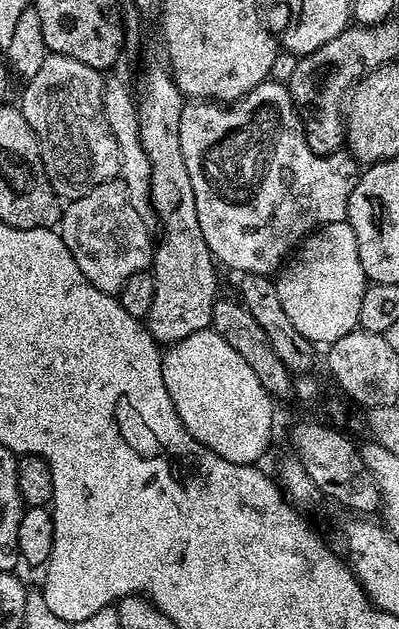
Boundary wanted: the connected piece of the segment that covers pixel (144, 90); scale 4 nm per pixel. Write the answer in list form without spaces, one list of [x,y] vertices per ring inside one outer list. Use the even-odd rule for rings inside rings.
[[[160,57],[153,58],[149,62],[149,67],[141,74],[141,84],[136,87],[135,101],[137,104],[137,120],[139,122],[139,140],[143,144],[143,150],[147,152],[147,156],[151,160],[151,200],[153,201],[153,212],[156,221],[162,222],[161,226],[161,238],[156,239],[155,249],[153,252],[153,264],[151,267],[151,273],[155,280],[155,300],[151,300],[151,312],[147,319],[147,325],[149,333],[152,334],[153,339],[159,344],[172,344],[183,340],[187,336],[191,336],[192,333],[199,332],[200,330],[210,329],[213,325],[213,306],[216,304],[219,297],[219,291],[217,291],[217,270],[219,271],[218,263],[213,257],[211,248],[207,248],[207,240],[203,240],[203,228],[199,228],[199,220],[197,219],[197,213],[195,212],[195,192],[191,188],[191,176],[187,172],[187,164],[183,164],[183,144],[179,144],[179,116],[183,116],[183,108],[187,105],[186,95],[181,93],[181,89],[175,84],[173,79],[173,73],[169,70],[168,65]]]

